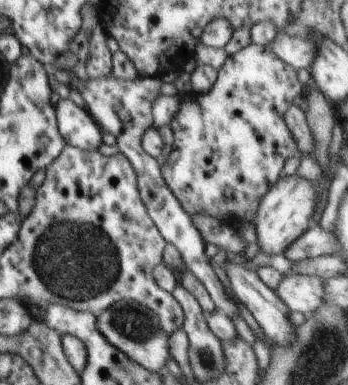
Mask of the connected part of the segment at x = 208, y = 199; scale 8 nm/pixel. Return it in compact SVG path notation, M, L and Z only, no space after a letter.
M250 44L235 54L228 55L225 64L217 72L217 81L210 89L210 92L201 95L191 93L184 97L181 102L180 111L169 123L174 135L172 142L173 149L165 160L165 163L161 166L161 173L168 188L174 193L174 196L178 199L178 202L180 202L182 208L184 208L191 217L206 214L226 224L230 224L230 222L236 218L251 223L255 220L263 196L276 184L276 181L280 179L280 172L282 172L286 161L299 152L297 142L294 140L288 125L283 124L286 111L290 108L292 102L294 102L294 98L302 92L302 84L298 81L296 72L297 70L293 66L281 61L270 47Z

